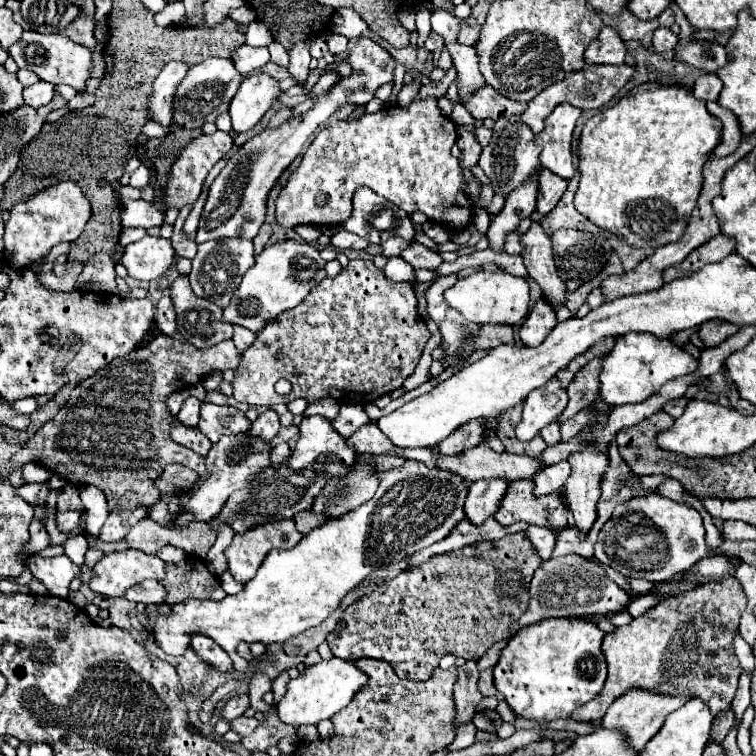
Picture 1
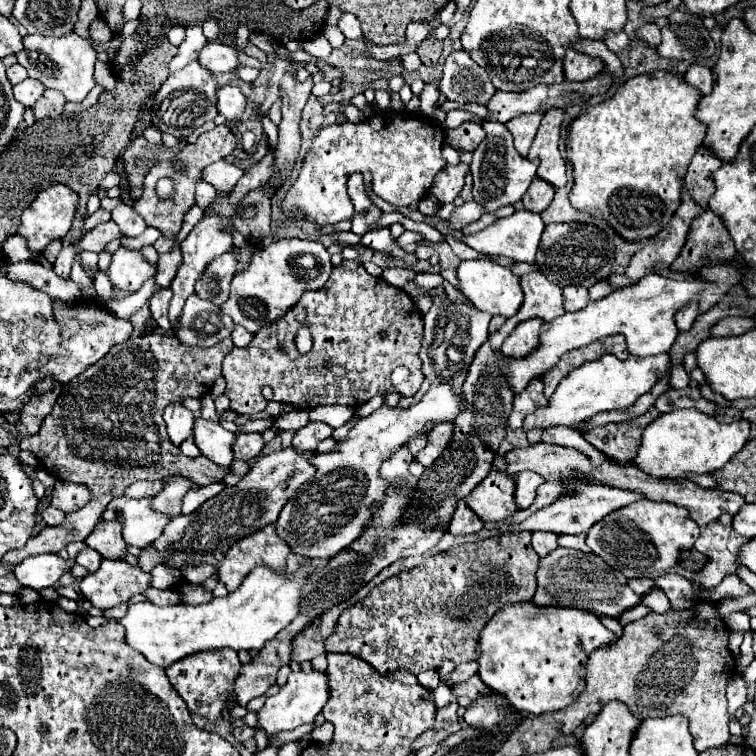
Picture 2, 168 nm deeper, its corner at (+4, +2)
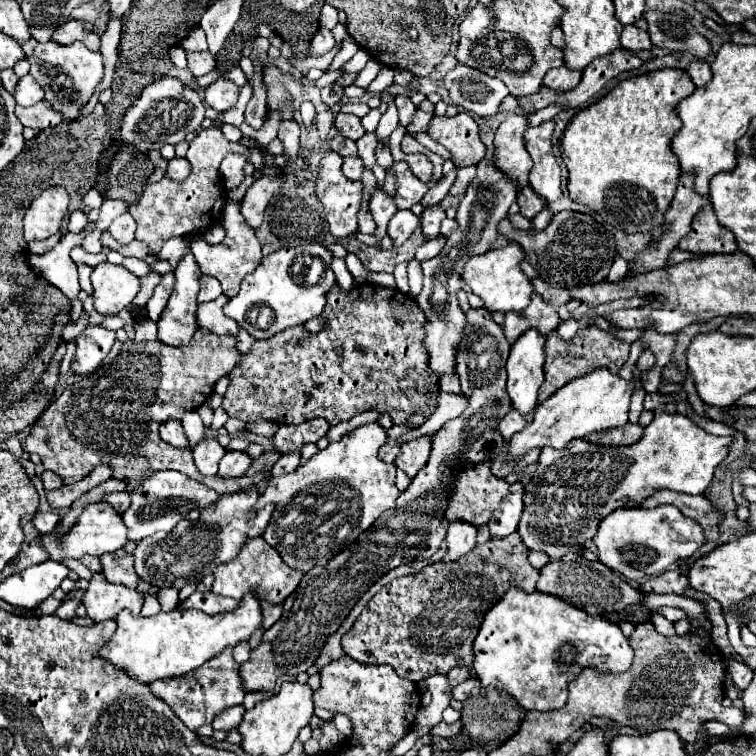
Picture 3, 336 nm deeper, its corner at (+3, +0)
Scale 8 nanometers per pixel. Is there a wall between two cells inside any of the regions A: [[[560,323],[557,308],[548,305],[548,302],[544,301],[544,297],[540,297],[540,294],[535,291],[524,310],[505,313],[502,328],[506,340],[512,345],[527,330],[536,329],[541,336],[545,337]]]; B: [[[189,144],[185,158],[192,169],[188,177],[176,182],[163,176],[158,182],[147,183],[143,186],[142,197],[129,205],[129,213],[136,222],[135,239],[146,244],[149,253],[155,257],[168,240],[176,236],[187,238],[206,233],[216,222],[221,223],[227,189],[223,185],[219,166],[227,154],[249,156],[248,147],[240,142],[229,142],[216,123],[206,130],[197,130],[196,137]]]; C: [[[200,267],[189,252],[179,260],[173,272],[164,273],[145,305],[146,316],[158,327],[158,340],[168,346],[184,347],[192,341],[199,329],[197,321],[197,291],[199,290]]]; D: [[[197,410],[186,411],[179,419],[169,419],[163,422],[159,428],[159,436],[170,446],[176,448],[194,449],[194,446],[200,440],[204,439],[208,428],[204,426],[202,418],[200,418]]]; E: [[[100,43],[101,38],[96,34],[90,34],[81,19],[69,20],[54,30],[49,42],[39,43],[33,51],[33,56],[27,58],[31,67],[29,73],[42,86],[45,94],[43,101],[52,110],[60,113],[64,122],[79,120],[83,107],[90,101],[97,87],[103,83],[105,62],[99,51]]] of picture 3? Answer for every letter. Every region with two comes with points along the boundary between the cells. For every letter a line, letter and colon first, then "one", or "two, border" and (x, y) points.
A: one
B: one
C: two, border (173, 271), (173, 289), (157, 322)
D: two, border (180, 420), (179, 422), (188, 440), (188, 446)
E: two, border (50, 41), (66, 45), (79, 40), (88, 48), (98, 51)

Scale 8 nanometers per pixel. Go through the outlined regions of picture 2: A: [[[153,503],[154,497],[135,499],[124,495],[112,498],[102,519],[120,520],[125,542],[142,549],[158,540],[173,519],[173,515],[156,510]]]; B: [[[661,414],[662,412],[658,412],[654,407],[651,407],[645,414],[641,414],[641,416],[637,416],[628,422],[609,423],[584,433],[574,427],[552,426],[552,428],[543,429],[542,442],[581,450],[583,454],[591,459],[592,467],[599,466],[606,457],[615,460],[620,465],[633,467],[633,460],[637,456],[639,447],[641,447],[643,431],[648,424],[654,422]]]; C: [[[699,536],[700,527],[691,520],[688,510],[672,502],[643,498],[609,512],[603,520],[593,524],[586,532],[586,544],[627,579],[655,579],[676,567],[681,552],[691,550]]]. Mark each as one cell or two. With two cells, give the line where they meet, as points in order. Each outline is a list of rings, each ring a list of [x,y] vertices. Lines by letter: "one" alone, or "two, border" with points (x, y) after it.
A: one
B: two, border (583, 433), (582, 435), (605, 457)
C: one

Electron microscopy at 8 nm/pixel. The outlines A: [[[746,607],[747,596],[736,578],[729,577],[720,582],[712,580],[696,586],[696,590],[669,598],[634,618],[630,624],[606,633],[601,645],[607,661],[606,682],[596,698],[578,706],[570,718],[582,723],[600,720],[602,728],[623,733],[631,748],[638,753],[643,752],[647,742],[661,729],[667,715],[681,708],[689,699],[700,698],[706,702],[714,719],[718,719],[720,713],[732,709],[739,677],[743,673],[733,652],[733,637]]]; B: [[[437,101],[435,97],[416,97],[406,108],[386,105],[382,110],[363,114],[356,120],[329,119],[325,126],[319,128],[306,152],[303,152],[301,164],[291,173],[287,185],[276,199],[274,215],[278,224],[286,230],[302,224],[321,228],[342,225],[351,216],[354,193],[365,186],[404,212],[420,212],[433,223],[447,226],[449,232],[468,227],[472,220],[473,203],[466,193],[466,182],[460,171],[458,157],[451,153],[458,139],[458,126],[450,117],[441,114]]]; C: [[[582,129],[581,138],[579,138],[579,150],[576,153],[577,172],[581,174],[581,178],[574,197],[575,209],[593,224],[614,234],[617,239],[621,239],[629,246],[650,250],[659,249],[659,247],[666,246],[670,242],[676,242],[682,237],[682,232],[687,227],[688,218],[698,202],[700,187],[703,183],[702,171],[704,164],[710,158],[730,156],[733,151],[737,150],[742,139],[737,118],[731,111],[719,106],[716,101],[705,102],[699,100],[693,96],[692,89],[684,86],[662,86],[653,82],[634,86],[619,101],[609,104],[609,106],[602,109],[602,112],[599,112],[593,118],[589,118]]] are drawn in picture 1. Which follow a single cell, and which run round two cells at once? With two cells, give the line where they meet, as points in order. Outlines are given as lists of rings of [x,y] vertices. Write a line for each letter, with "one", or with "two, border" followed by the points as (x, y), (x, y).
A: two, border (690, 698), (683, 694), (669, 695), (640, 688), (628, 689), (608, 707), (599, 719)
B: one
C: two, border (706, 102), (706, 109), (721, 123), (719, 139), (709, 153), (710, 157)

